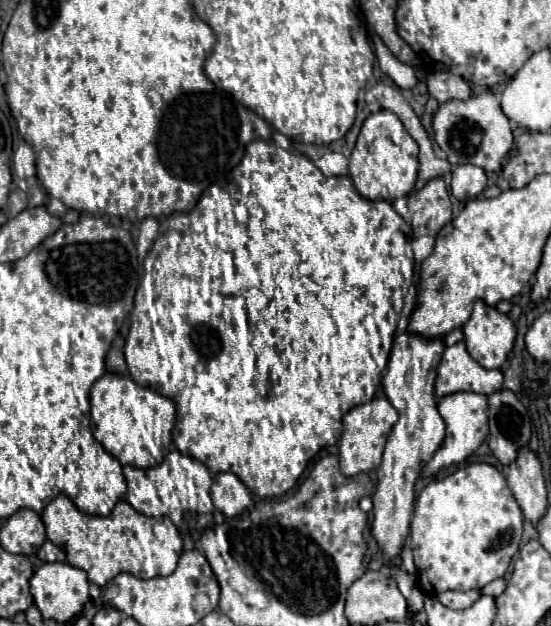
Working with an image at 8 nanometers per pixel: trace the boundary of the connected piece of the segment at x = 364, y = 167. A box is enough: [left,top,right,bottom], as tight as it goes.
[349,110,419,202]

